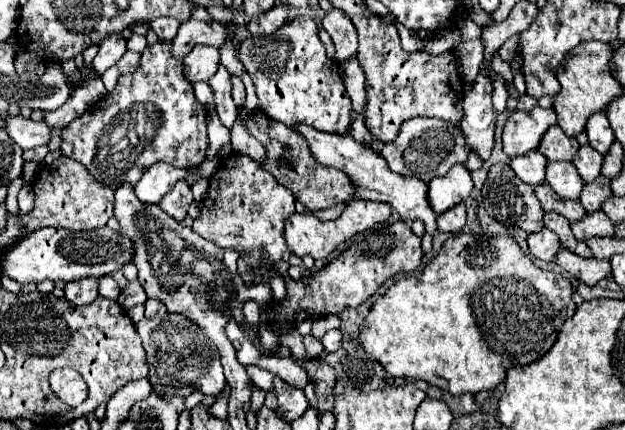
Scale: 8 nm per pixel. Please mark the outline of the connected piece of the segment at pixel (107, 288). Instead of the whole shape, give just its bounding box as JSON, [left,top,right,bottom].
[99,277,119,299]

